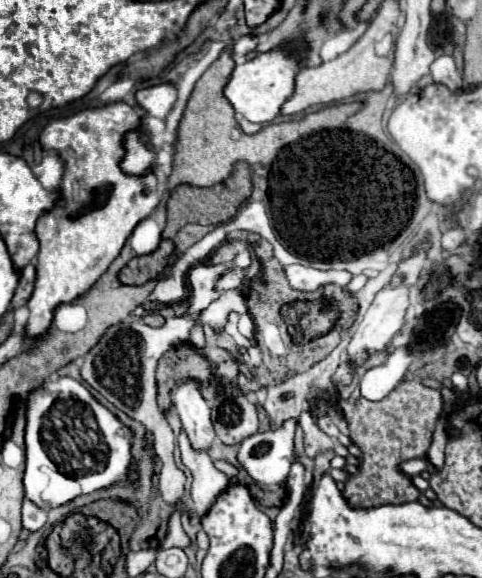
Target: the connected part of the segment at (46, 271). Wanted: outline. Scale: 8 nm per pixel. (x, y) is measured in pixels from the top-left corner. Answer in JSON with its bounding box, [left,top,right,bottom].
[23,101,159,345]

